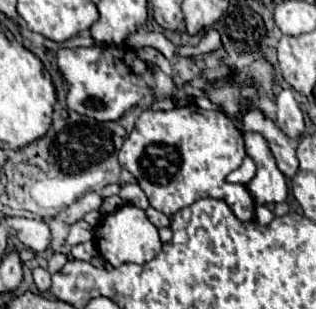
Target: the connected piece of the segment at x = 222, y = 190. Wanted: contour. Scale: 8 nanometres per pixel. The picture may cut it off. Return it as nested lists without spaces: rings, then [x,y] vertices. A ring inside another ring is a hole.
[[[188,104],[168,112],[144,110],[122,144],[118,160],[120,166],[138,180],[150,206],[166,216],[176,214],[200,198],[218,198],[230,206],[238,220],[252,222],[252,194],[248,194],[244,184],[226,182],[226,176],[242,164],[244,156],[242,134],[222,112],[202,110],[196,104]]]

